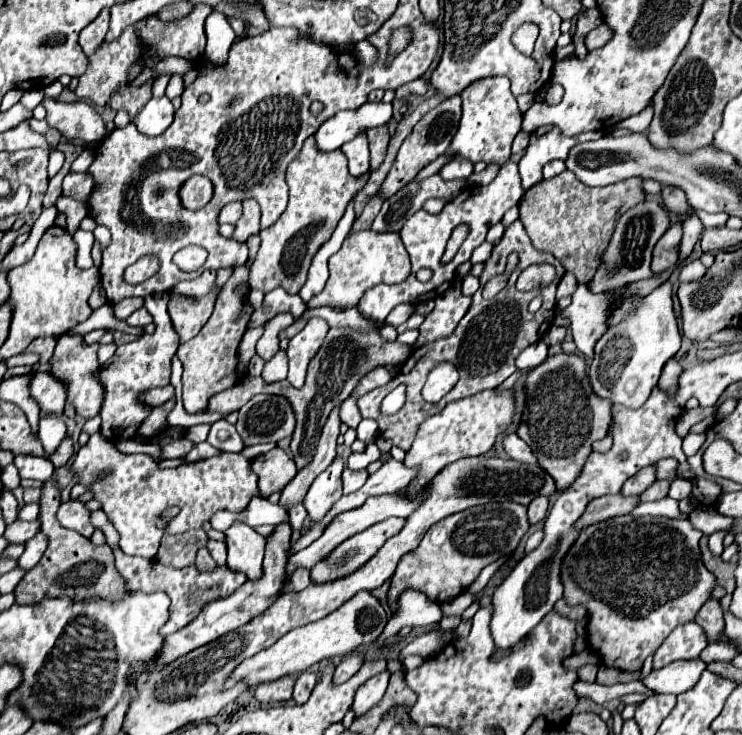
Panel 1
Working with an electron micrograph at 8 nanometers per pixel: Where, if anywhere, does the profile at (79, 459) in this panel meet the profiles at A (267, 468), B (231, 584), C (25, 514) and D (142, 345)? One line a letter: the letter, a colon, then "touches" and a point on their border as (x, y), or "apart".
A: touches (255, 475)
B: touches (134, 555)
C: apart
D: touches (106, 438)

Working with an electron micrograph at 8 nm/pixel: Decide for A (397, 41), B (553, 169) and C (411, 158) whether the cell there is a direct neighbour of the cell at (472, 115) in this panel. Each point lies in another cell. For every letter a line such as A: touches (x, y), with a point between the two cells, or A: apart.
A: apart
B: apart
C: touches (458, 123)

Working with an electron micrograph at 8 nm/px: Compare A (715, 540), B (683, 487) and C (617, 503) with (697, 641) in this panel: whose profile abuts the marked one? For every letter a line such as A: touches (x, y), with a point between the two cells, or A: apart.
A: apart
B: apart
C: apart

